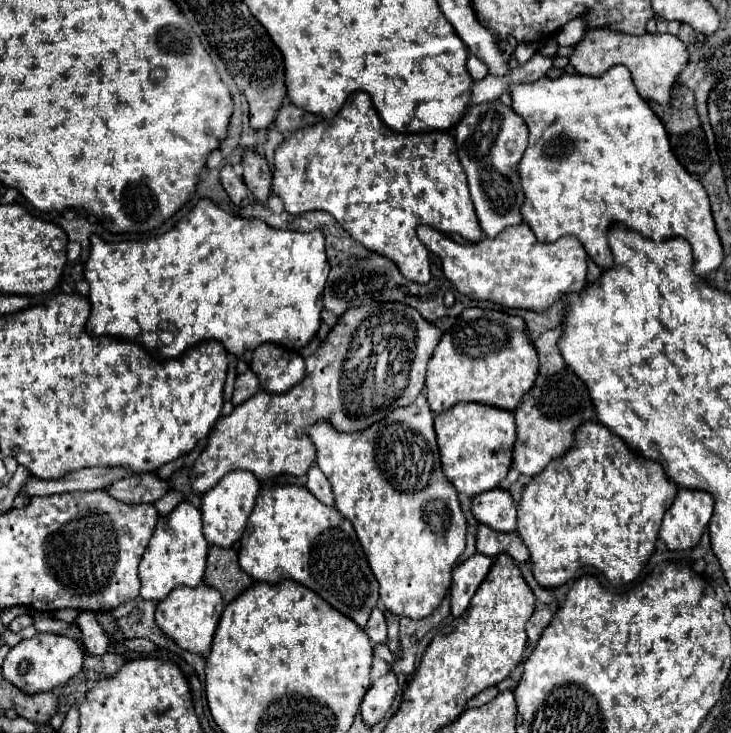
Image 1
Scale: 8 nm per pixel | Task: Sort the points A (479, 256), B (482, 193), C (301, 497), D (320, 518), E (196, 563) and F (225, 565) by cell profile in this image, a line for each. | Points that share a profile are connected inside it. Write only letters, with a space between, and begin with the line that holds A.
A
B
C D
E
F

